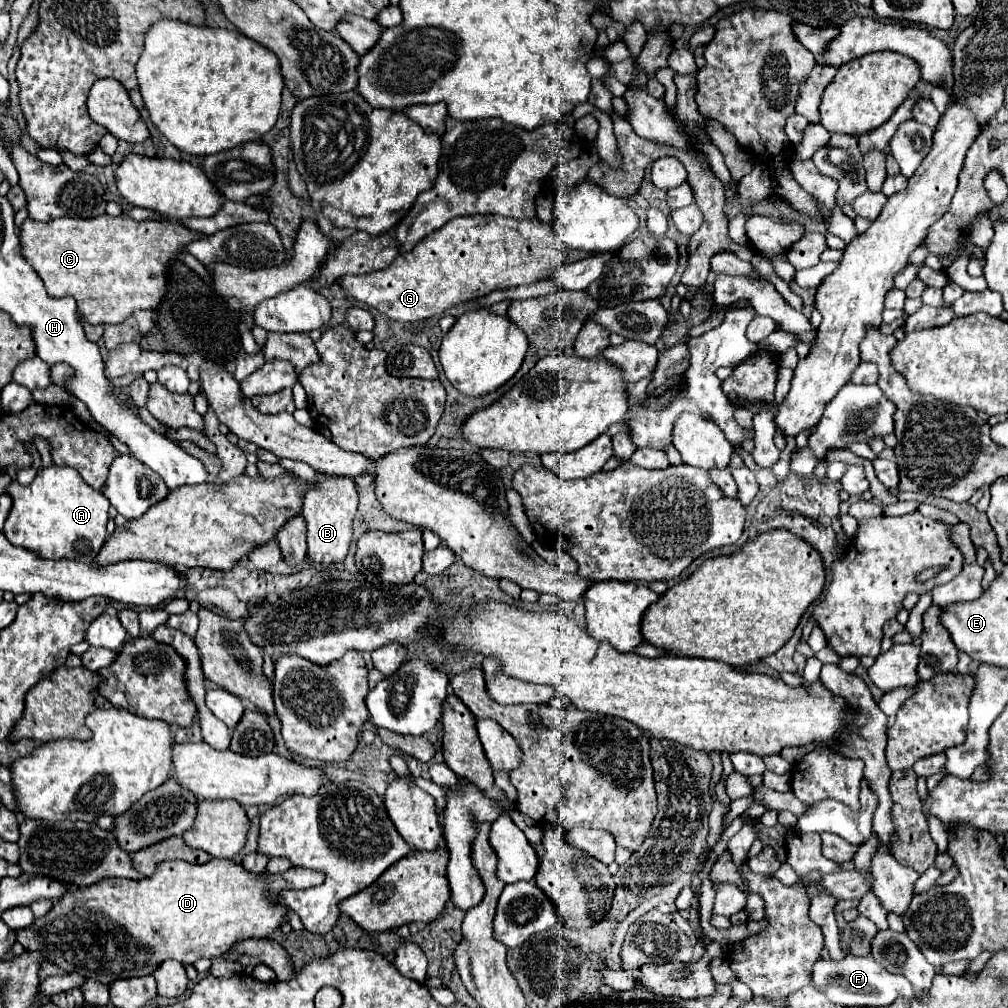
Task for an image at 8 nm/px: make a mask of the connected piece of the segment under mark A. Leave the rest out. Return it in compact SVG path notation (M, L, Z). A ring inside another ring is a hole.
M59 465L39 469L29 485L19 485L13 479L7 485L7 493L13 499L13 507L3 531L13 545L41 551L41 557L49 559L71 557L73 561L91 563L97 557L105 541L111 503L101 491L89 487L77 469Z

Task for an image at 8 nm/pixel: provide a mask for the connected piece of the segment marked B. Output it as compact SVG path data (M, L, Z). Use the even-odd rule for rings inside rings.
M323 477L323 485L315 485L303 501L303 517L307 521L307 559L317 565L333 565L347 557L353 517L357 511L357 489L347 477Z

